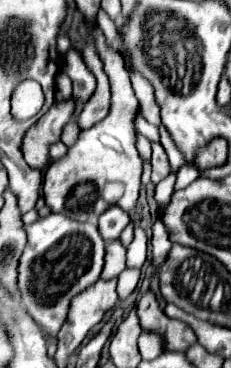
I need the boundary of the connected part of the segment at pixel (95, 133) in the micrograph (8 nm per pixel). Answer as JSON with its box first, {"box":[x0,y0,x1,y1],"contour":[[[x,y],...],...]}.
{"box":[44,27,142,221],"contour":[[[98,27],[92,29],[96,49],[104,61],[104,69],[110,79],[112,91],[112,111],[110,115],[96,123],[94,127],[80,131],[78,141],[68,149],[68,153],[52,161],[44,175],[44,199],[46,205],[52,207],[54,213],[68,215],[76,221],[92,221],[110,207],[118,205],[124,211],[132,211],[140,191],[140,175],[142,175],[142,159],[136,151],[136,127],[134,113],[138,109],[138,99],[130,85],[128,71],[124,69],[124,61],[118,51],[110,49],[104,41],[104,35]]]}

